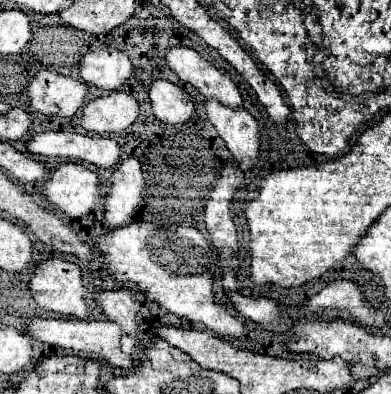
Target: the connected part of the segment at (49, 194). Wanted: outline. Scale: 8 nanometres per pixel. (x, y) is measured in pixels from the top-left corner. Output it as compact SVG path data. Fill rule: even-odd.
M61 164L43 188L45 198L71 218L83 218L95 212L105 198L105 188L95 170L85 164Z

